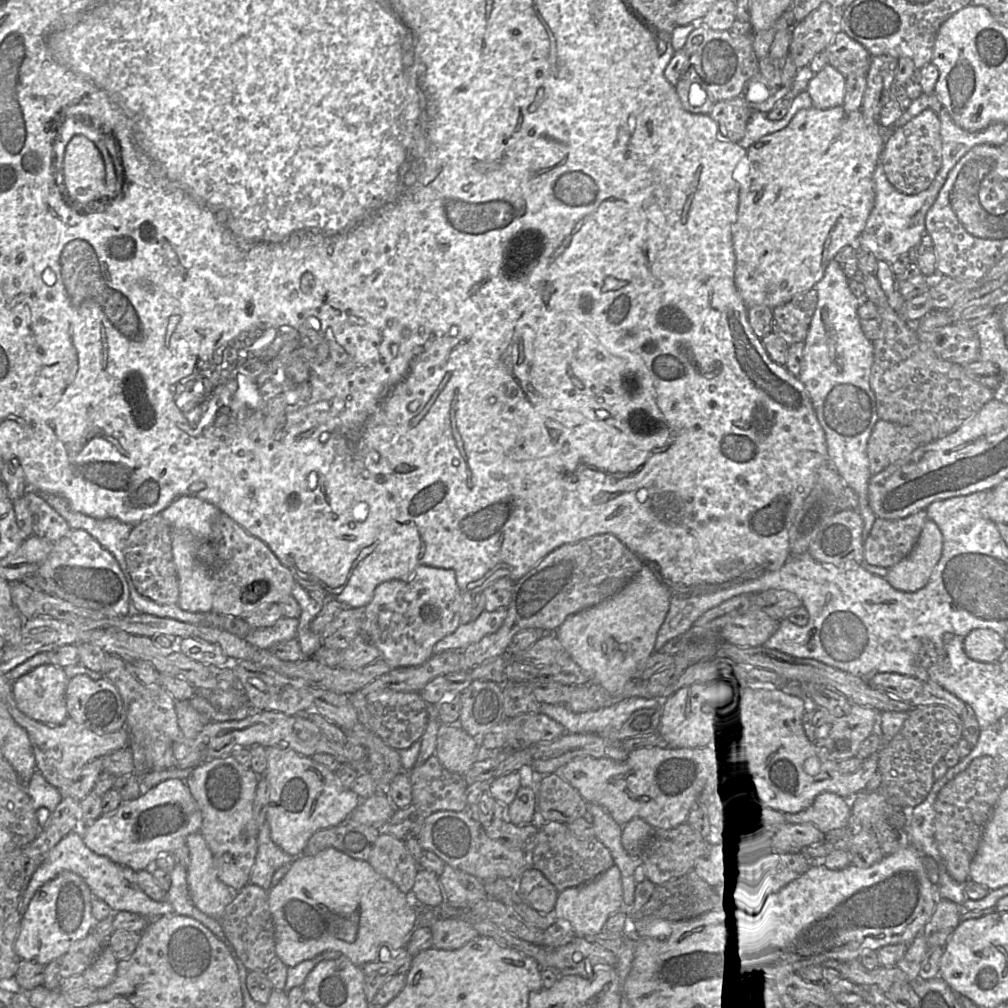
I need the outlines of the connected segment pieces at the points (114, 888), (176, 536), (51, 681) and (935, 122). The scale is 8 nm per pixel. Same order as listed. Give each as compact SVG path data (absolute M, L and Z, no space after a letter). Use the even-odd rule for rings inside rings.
M73 830L48 852L45 860L32 875L19 905L21 917L40 887L57 877L63 871L70 871L81 876L90 888L93 896L108 904L113 912L127 911L142 915L149 920L175 914L174 908L167 900L157 902L144 893L137 883L136 872L134 870L117 864L108 857L98 855L91 851L85 845L79 833Z
M181 496L175 499L161 515L172 529L172 552L179 582L177 606L188 612L207 613L212 611L216 583L209 568L199 559L199 547L207 543L212 535L220 509L195 496Z
M42 665L12 682L12 693L18 709L29 718L49 726L62 725L67 717L66 688L69 682L63 668Z
M930 107L888 134L880 160L889 182L900 192L915 195L926 190L942 165L940 119Z

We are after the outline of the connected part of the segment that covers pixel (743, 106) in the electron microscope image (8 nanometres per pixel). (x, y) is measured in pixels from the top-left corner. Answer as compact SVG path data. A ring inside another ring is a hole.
M741 95L716 102L709 115L718 124L719 131L725 138L738 143L745 136L752 111Z

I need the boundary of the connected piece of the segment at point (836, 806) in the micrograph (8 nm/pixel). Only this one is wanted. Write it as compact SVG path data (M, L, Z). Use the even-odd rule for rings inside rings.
M825 792L818 795L807 809L796 814L784 814L782 818L788 824L813 824L827 834L849 826L850 808L841 796Z

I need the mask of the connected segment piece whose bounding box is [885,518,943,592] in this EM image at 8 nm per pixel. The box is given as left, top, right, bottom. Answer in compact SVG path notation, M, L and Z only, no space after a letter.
M928 518L911 553L891 567L885 579L896 590L916 592L927 585L943 550L943 536L937 524Z

